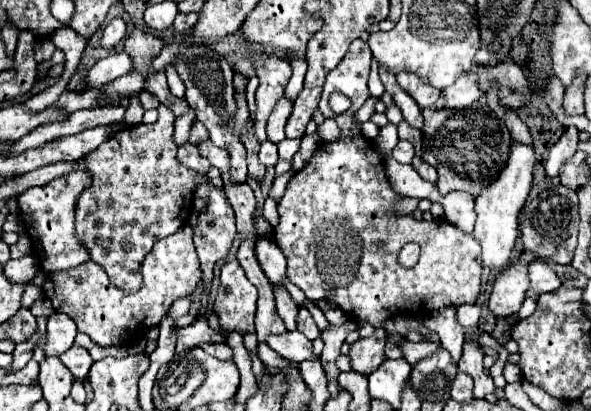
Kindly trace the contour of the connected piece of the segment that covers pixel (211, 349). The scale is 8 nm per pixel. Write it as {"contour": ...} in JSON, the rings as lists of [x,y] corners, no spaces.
{"contour":[[[204,344],[202,349],[220,360],[232,360],[232,348],[228,344]]]}

